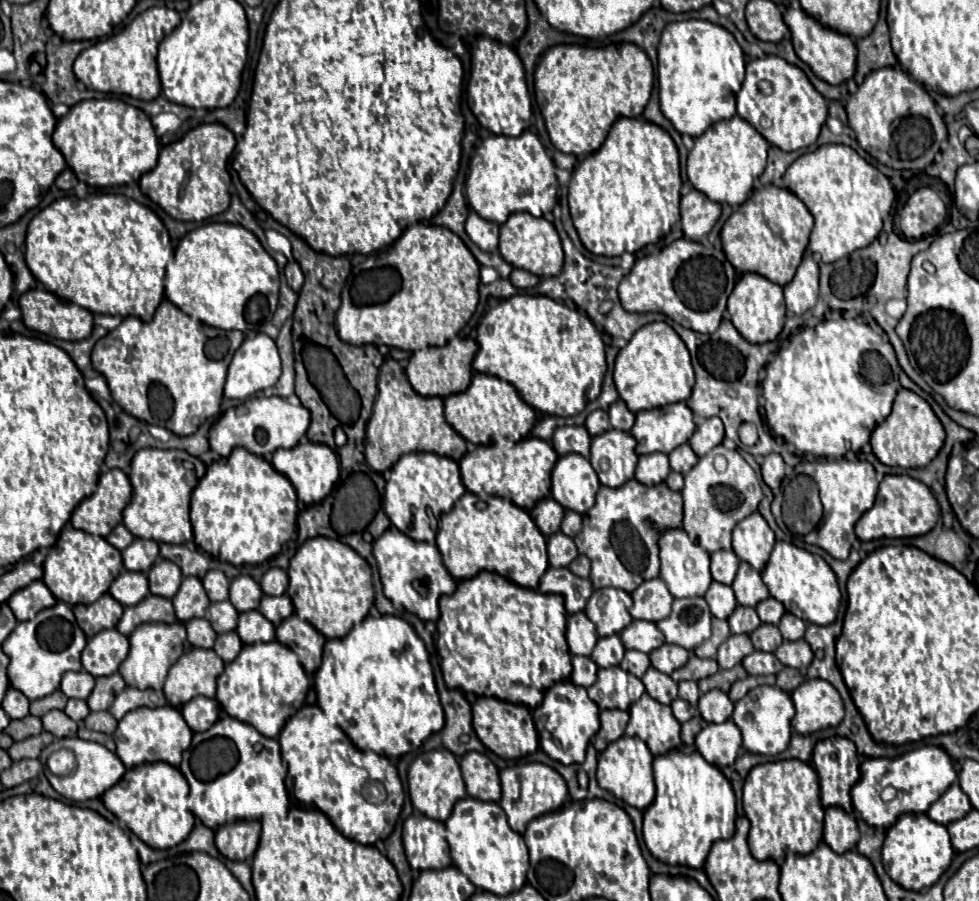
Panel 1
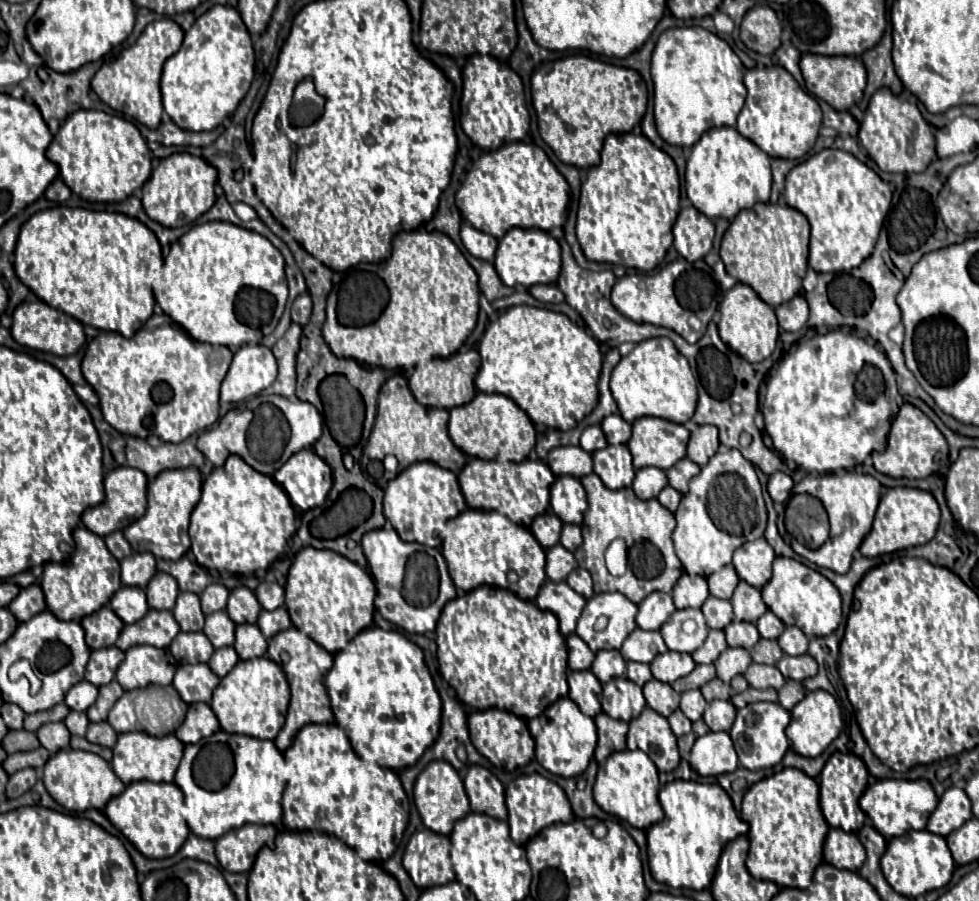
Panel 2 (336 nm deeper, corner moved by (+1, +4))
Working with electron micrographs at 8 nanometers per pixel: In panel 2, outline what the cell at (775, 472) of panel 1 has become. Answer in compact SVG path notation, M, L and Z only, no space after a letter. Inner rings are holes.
M781 471L769 477L767 491L775 503L785 503L793 495L793 479Z

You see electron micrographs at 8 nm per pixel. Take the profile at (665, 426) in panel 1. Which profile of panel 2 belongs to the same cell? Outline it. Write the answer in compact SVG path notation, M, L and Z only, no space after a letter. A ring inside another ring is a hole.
M641 417L633 423L633 435L627 443L633 455L633 467L657 467L667 471L687 455L689 431L683 425L657 417Z

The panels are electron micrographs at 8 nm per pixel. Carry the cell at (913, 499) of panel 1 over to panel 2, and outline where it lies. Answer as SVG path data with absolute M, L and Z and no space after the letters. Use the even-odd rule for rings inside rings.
M893 487L887 489L885 495L881 497L879 509L875 513L873 529L863 539L859 551L865 557L879 557L901 549L925 545L935 537L937 525L939 525L939 505L931 493L921 489L911 489L911 487Z

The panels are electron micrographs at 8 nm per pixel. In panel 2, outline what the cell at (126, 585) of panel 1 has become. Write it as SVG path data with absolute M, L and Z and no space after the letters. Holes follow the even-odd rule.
M121 587L111 597L109 607L127 625L137 623L149 611L149 605L147 605L147 599L145 599L145 591L139 589L139 587Z

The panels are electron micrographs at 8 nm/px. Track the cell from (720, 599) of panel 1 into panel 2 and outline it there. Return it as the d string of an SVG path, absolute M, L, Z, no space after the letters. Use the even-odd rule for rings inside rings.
M713 595L707 597L707 601L701 607L707 627L709 629L725 629L733 621L733 609L731 603L725 599L715 599Z

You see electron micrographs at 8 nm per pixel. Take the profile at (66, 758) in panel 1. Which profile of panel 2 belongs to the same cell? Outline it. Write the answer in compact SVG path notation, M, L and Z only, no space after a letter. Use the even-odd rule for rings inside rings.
M63 749L45 763L43 783L49 795L59 805L63 805L67 811L77 811L77 813L87 809L101 811L113 797L117 797L125 789L123 781L113 773L111 765L103 757L87 751L75 751L75 749Z

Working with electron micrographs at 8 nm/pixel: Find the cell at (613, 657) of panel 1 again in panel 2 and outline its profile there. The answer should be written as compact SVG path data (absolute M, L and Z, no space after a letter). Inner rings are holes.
M599 651L595 655L595 663L591 667L591 671L595 673L595 677L601 683L607 683L611 679L617 679L625 673L625 659L621 657L619 651Z

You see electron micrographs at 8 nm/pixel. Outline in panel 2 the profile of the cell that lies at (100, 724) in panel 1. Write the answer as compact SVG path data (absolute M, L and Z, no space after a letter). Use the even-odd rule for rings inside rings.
M91 723L89 729L87 729L87 735L85 739L89 743L97 743L97 745L103 745L103 747L113 747L115 741L117 741L117 733L111 729L109 723Z

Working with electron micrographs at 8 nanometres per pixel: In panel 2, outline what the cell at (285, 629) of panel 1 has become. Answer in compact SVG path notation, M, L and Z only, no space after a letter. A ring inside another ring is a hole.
M289 627L287 631L281 631L273 639L269 639L267 655L271 661L275 661L277 665L283 667L289 689L291 689L287 721L285 721L283 729L279 731L279 735L275 737L277 749L285 751L293 743L293 739L301 727L305 727L309 723L319 723L319 725L335 723L335 717L333 717L333 711L329 705L329 695L327 695L325 685L323 685L327 671L333 667L333 655L329 655L323 647L319 647L313 639L309 639L307 635L303 635L295 627Z

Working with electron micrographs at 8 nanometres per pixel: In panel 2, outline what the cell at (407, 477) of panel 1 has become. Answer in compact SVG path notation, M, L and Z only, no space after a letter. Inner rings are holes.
M427 461L413 463L405 471L401 471L393 481L389 481L385 489L385 499L383 499L385 517L391 521L399 537L403 541L415 541L429 547L441 545L437 523L453 519L465 509L467 509L467 503L463 499L463 493L459 491L457 477L451 471Z

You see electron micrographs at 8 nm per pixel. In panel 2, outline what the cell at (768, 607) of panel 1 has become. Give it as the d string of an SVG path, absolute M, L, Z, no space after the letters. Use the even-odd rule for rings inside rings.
M767 611L755 625L757 625L759 635L763 639L777 639L783 633L783 629L785 629L783 621L775 613L771 613L771 611Z

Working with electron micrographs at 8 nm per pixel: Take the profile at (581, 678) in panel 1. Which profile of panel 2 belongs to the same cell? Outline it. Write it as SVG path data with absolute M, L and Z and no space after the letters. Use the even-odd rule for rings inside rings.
M571 671L567 675L569 681L569 699L577 703L577 707L589 715L597 717L601 713L601 683L591 671Z

